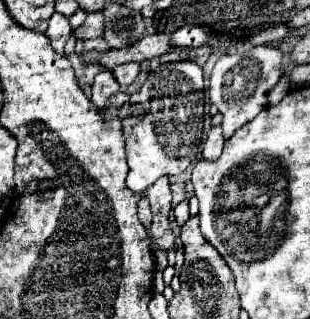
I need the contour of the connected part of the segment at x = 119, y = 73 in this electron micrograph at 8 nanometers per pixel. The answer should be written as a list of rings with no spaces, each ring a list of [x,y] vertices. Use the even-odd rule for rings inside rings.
[[[129,62],[129,64],[123,64],[123,66],[113,68],[113,76],[117,78],[117,82],[119,82],[119,84],[129,86],[129,84],[133,84],[133,82],[135,82],[135,78],[137,78],[139,70],[141,70],[141,68],[139,68],[139,64],[137,64],[137,62]]]

